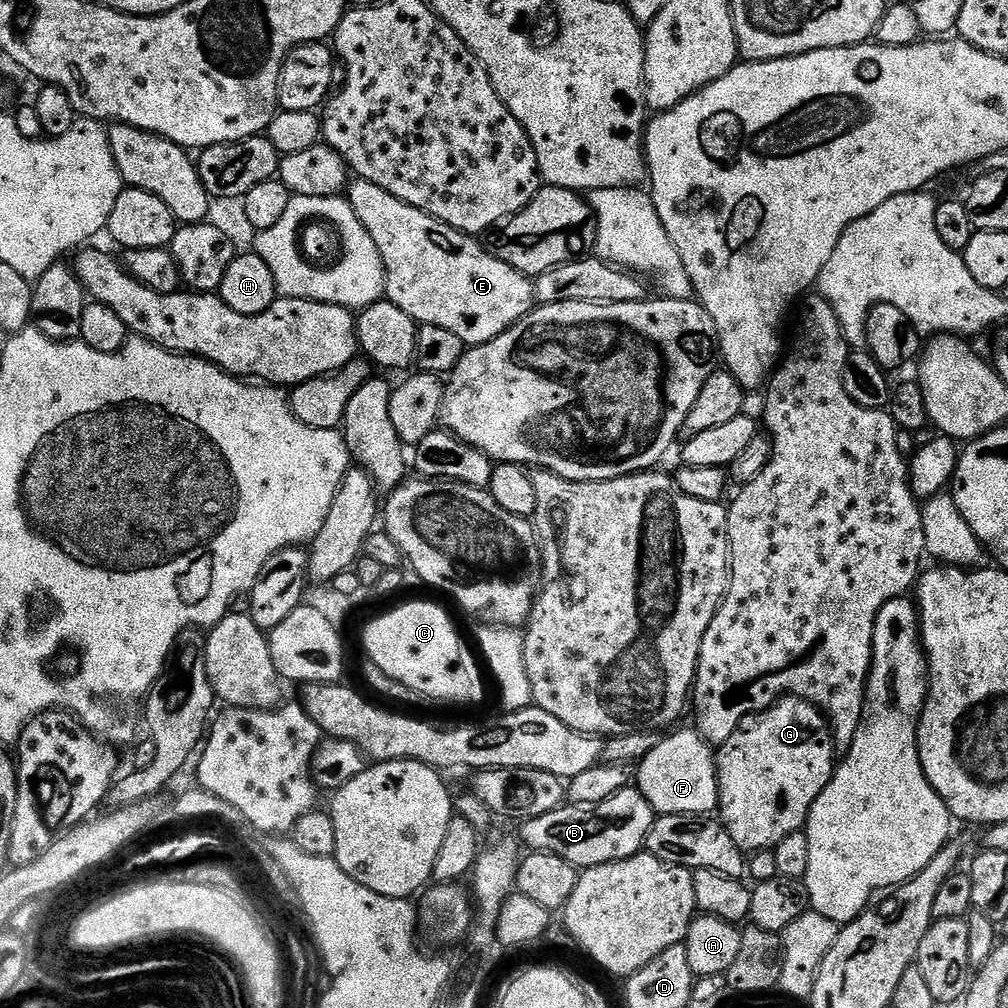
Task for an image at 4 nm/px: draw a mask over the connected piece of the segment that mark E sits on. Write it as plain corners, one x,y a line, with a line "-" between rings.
353,179
347,185
346,199
382,254
386,298
398,306
398,310
406,310
417,325
442,326
442,330
458,334
465,346
475,346
498,338
498,334
513,328
532,311
536,304
533,281
523,272
491,256
479,239
446,226
438,218
394,198
394,194
382,190
382,186
374,186
369,180

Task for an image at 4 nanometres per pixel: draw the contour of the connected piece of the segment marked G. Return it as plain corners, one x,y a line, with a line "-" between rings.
782,696
769,708
763,708
761,712
750,712
746,718
742,718
742,722
734,730
734,734
730,734
730,738
726,738
726,742
719,745
718,751
715,753
716,777
718,778
718,790
720,791
718,816
724,829
728,831
730,838
734,838
734,842
740,847
741,852
751,854
760,852
764,848
773,849
778,842
782,842
782,838
786,838
786,834
794,834
807,825
812,804
818,798
818,794
822,794
822,790
832,777
834,771
832,752
834,753
834,741
828,722
824,718
824,713
819,708
814,707
809,700
802,700
798,696

